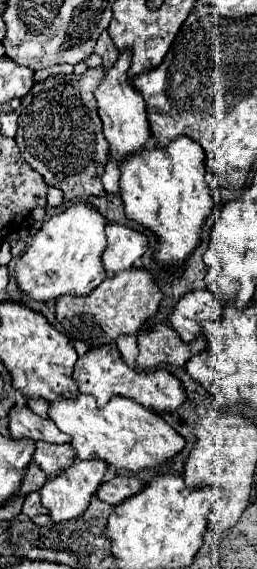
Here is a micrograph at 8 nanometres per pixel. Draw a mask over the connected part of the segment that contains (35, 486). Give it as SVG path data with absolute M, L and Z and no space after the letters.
M31 462L28 472L26 472L26 478L24 478L24 482L22 482L22 488L20 488L18 494L38 492L40 486L44 486L44 484L46 484L46 474L42 472L42 468L40 468L38 464Z

